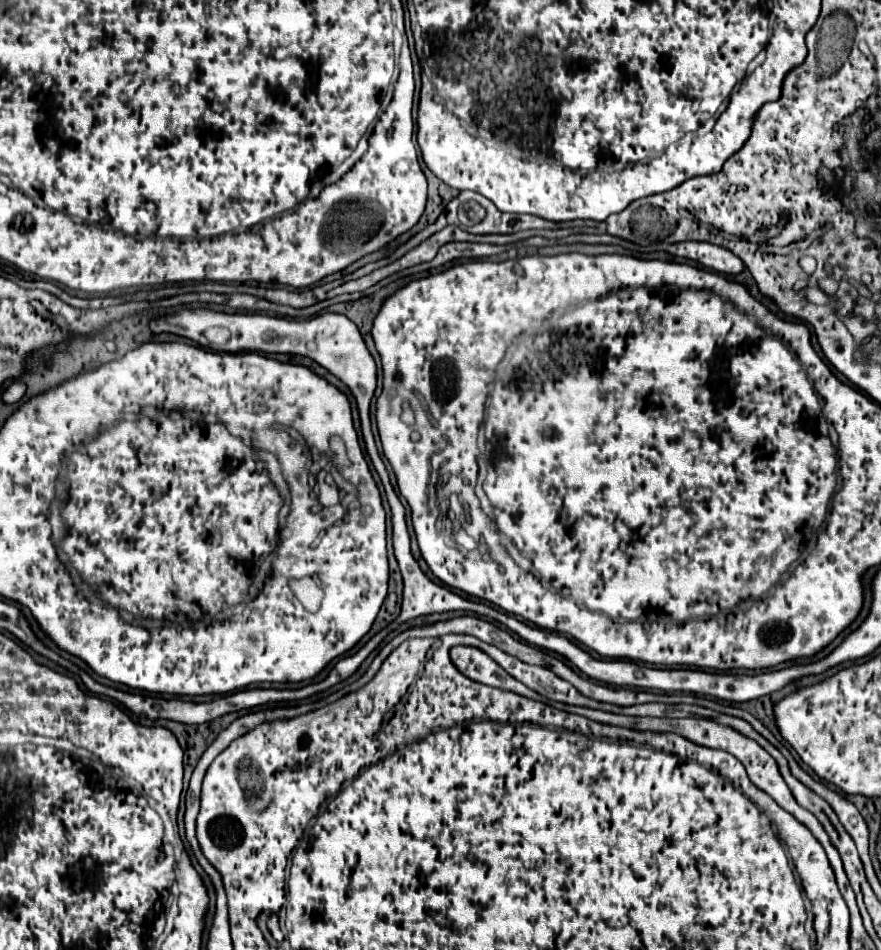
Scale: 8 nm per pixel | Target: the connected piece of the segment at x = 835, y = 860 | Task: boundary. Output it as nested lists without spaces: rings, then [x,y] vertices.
[[[609,712],[608,714],[612,714],[610,718],[618,718],[618,726],[622,724],[624,728],[650,730],[650,732],[674,732],[674,734],[680,734],[680,736],[688,738],[688,740],[694,742],[694,744],[700,744],[700,746],[706,746],[706,748],[718,748],[718,750],[724,750],[724,752],[730,752],[732,756],[736,756],[736,758],[746,766],[746,772],[748,772],[750,780],[752,780],[760,790],[764,790],[766,794],[770,794],[786,812],[790,812],[796,820],[800,820],[800,822],[818,838],[818,842],[820,842],[820,844],[824,846],[824,850],[826,850],[826,856],[828,856],[830,866],[832,866],[832,870],[834,870],[834,874],[836,874],[838,886],[850,886],[850,884],[848,884],[848,878],[846,878],[846,872],[844,872],[844,868],[842,868],[840,854],[838,854],[838,850],[832,846],[832,842],[830,842],[830,838],[828,838],[828,834],[826,834],[826,830],[822,828],[822,824],[818,822],[818,818],[814,818],[814,814],[810,814],[806,808],[802,808],[802,806],[794,800],[790,788],[786,786],[784,778],[782,778],[780,772],[778,772],[778,766],[776,766],[774,758],[772,758],[758,742],[752,742],[752,740],[746,738],[744,734],[736,734],[736,730],[730,730],[728,726],[716,724],[714,720],[696,720],[696,718],[680,718],[680,720],[674,720],[674,718],[634,718],[634,716],[625,716]]]

